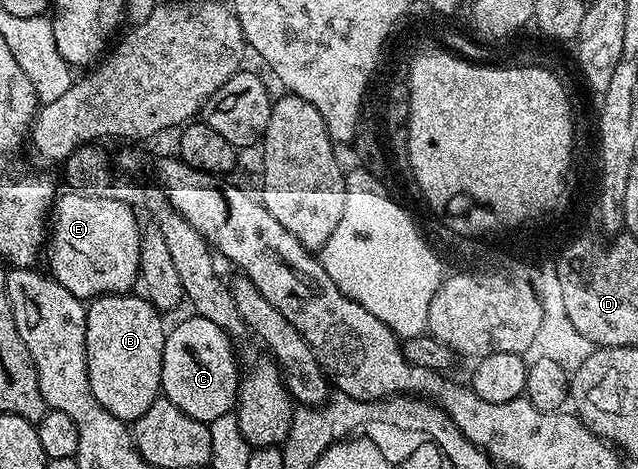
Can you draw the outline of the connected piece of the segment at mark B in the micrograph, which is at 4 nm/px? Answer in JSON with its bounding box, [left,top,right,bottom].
[85,292,165,424]

